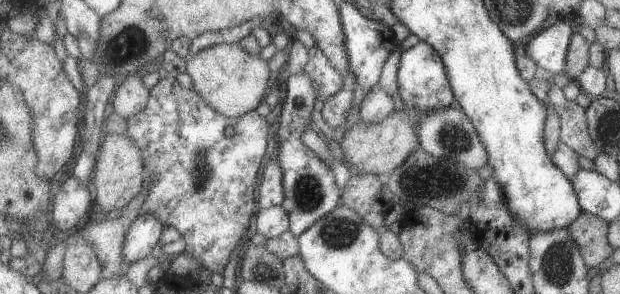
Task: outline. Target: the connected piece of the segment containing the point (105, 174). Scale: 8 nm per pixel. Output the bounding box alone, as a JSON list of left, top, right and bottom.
[92,134,145,214]

